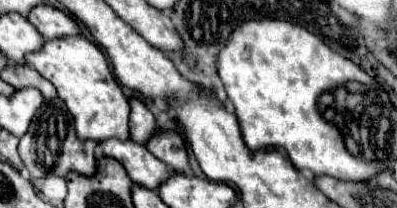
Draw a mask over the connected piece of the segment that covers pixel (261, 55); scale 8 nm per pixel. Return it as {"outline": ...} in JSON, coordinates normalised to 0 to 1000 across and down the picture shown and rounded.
{"outline":[[[627,96],[617,106],[617,125],[602,125],[587,154],[572,221],[552,250],[547,337],[552,365],[562,365],[572,471],[592,510],[612,673],[632,721],[708,702],[723,721],[728,769],[748,817],[778,817],[793,856],[824,837],[869,875],[919,875],[940,856],[940,837],[960,837],[960,798],[924,798],[904,760],[874,731],[859,625],[844,596],[824,587],[798,519],[809,452],[839,442],[884,385],[919,404],[950,404],[950,394],[909,317],[839,250],[804,173],[793,173],[773,135],[718,96],[637,96],[637,106]]]}

